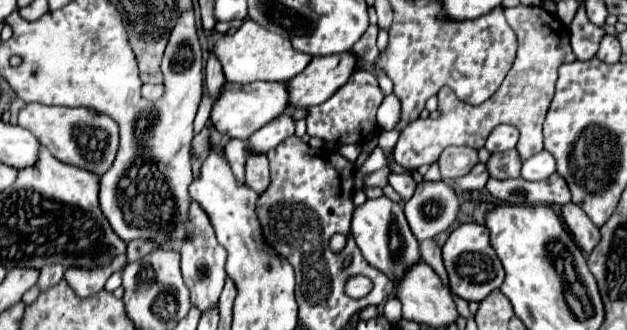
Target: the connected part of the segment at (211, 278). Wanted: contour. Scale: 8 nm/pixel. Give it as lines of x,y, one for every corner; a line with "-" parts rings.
196,201
190,203
188,209
188,237
182,245
182,275
186,279
186,285
190,287
190,295
192,295
192,303
200,309
206,311
206,307
210,307
210,303
218,303
220,291
224,287
226,281
226,251
220,247
220,243
216,243
214,239
214,227
206,215
206,211
202,207
198,207

